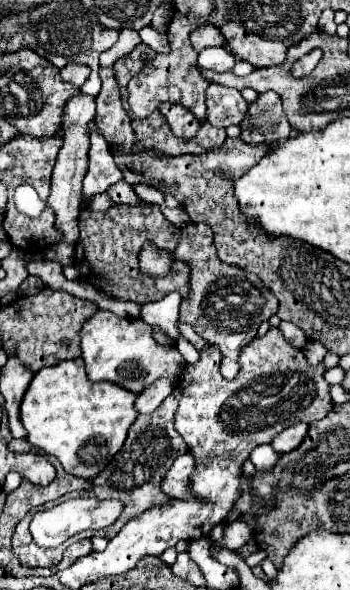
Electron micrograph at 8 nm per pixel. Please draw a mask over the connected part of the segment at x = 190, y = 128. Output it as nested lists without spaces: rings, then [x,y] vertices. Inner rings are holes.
[[[167,102],[167,104],[161,104],[159,110],[165,116],[165,120],[167,120],[167,124],[169,124],[169,128],[171,128],[171,132],[175,136],[189,140],[189,138],[193,138],[197,134],[199,122],[193,118],[193,114],[187,108]]]

